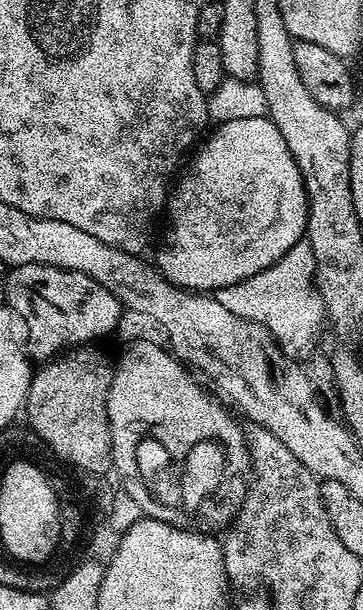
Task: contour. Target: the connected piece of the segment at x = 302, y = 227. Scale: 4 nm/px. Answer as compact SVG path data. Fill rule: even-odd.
M266 116L234 119L216 128L209 141L200 142L201 150L199 145L192 154L193 162L185 174L180 174L181 182L179 177L172 186L167 201L169 226L155 260L156 268L172 285L190 291L216 291L251 279L251 275L271 267L303 240L309 224L305 184L291 151L287 151L287 143L283 143L283 135L279 135L279 127Z

